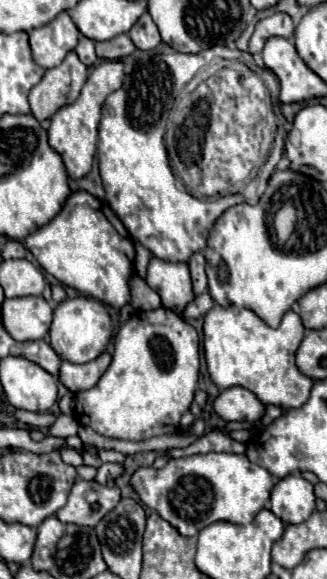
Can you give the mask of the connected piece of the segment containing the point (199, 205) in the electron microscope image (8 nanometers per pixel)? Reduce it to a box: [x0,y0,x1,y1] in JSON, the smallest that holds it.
[98,46,276,262]

